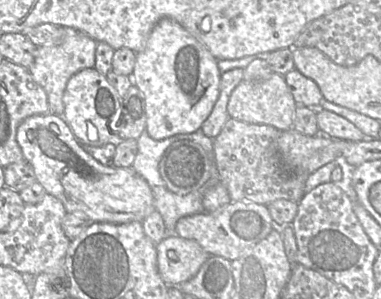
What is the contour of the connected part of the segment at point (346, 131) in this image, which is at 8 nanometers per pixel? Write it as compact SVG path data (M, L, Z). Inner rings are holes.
M325 109L316 112L319 134L332 139L363 141L364 133L346 118Z

